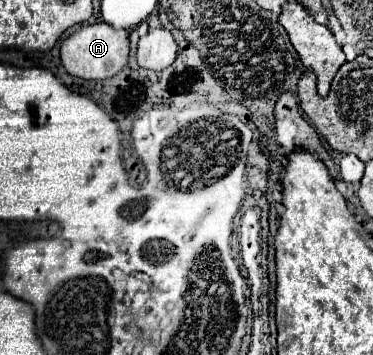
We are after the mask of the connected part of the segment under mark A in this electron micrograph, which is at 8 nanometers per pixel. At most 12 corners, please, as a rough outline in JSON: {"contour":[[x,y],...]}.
{"contour":[[82,26],[60,44],[70,76],[106,80],[128,62],[128,30]]}

